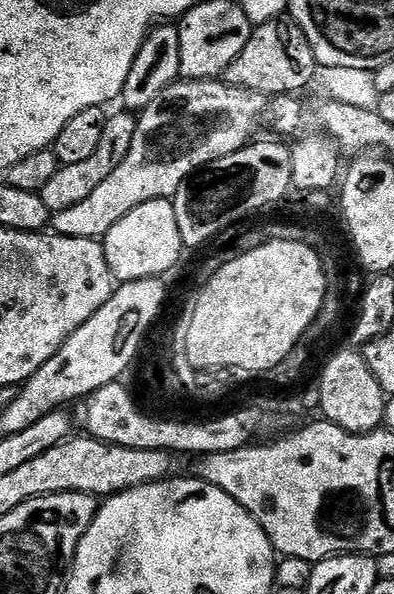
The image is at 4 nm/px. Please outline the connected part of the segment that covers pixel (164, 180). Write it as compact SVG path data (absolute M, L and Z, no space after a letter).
M180 79L171 85L147 109L137 117L137 131L133 131L133 147L129 147L129 155L121 159L121 167L89 195L89 199L77 203L77 207L69 207L69 211L61 211L52 216L49 225L54 232L73 239L102 239L122 217L129 215L133 207L141 207L141 203L149 203L149 199L162 197L174 198L175 192L192 177L197 170L205 168L209 163L221 159L225 155L233 155L241 146L248 144L256 136L255 128L259 120L264 120L269 109L268 98L257 91L242 89L236 85L228 85L226 80L189 81Z

